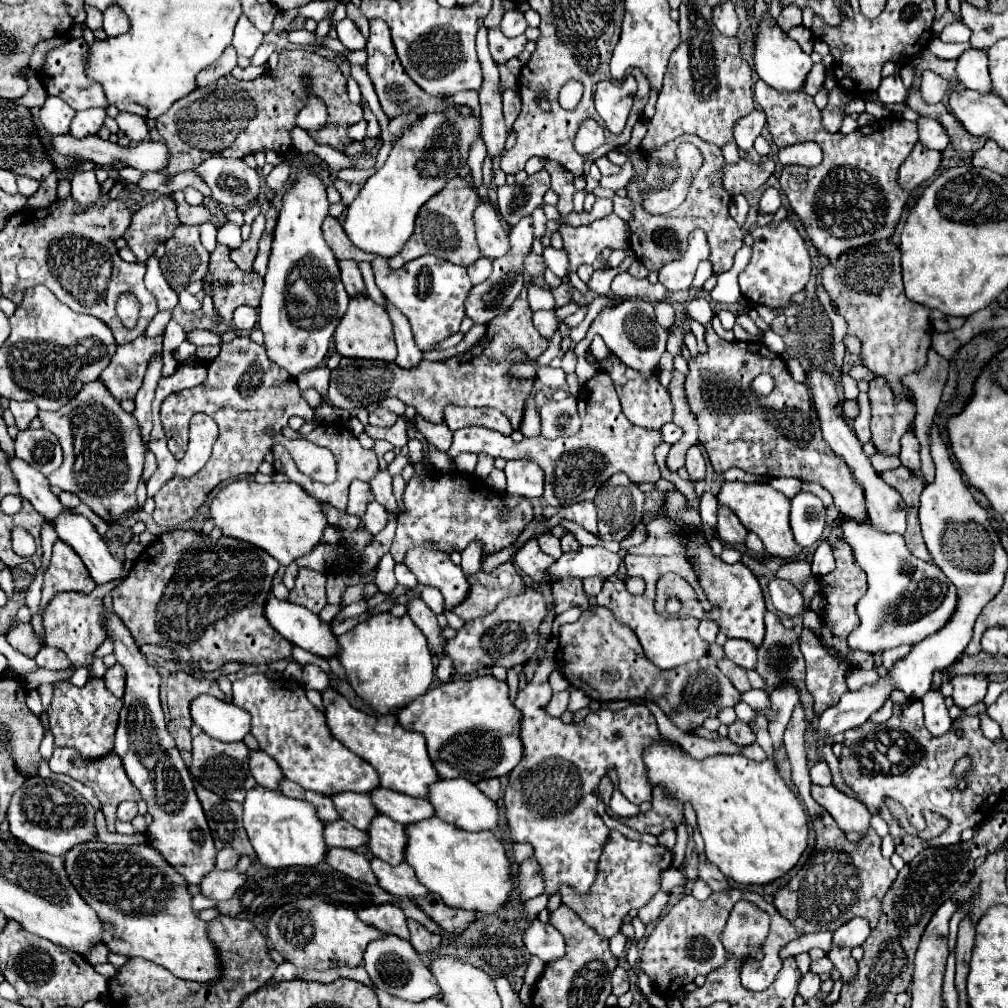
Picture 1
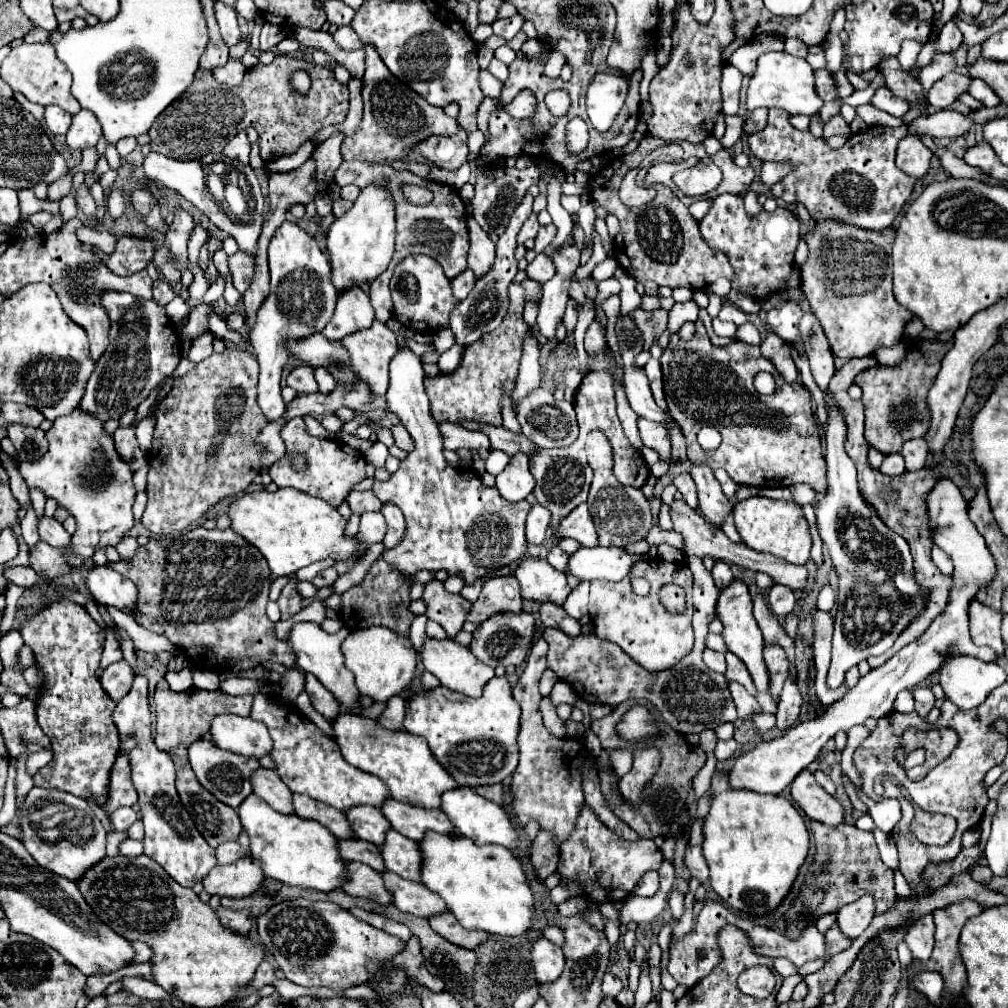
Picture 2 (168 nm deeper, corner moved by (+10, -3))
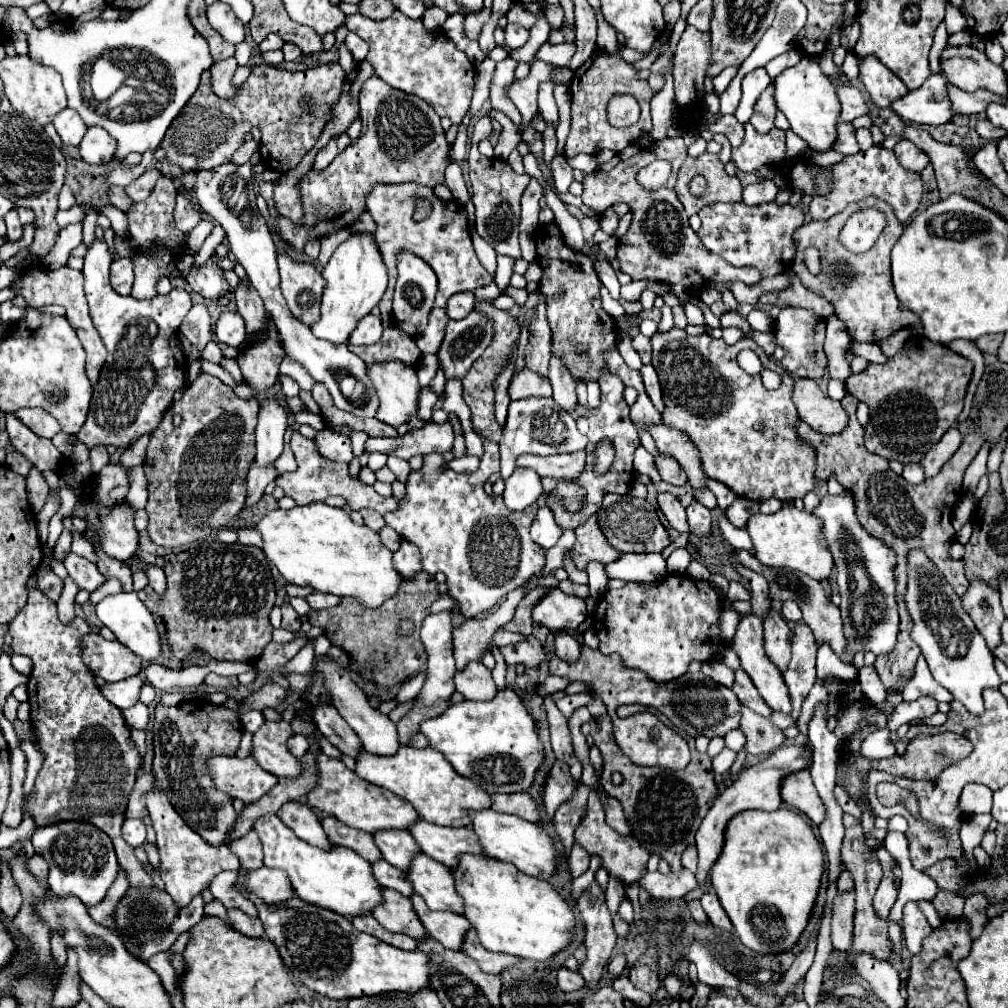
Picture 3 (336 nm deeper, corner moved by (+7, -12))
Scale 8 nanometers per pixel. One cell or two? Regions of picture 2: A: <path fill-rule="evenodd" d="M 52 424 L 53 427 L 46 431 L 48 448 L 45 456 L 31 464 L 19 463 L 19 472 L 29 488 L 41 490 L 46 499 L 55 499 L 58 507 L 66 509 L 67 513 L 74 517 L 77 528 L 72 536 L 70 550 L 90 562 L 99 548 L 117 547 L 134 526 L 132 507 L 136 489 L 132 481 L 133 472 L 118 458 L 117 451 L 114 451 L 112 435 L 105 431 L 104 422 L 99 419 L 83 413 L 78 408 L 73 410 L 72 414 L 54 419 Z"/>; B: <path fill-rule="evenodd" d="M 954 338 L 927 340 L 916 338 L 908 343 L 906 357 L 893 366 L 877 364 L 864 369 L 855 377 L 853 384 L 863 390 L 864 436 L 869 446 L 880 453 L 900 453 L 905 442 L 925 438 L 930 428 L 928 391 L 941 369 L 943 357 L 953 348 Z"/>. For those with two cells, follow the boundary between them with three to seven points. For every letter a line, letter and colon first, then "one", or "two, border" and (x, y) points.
A: one
B: one

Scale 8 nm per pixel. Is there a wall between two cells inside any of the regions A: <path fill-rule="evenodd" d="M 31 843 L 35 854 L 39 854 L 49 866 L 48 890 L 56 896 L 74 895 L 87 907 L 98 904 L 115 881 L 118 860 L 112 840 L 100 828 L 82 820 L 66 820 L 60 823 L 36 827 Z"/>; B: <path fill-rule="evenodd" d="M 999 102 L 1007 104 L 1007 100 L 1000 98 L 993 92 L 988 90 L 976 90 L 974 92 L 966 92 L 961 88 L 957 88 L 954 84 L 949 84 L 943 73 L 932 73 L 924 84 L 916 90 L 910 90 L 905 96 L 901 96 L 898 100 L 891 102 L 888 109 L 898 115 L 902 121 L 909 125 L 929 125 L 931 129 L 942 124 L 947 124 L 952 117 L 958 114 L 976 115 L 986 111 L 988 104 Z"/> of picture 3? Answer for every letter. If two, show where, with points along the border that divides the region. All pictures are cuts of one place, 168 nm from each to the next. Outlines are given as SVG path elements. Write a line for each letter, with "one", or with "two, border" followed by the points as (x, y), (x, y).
A: one
B: two, border (948, 83), (946, 85), (947, 99), (954, 114)

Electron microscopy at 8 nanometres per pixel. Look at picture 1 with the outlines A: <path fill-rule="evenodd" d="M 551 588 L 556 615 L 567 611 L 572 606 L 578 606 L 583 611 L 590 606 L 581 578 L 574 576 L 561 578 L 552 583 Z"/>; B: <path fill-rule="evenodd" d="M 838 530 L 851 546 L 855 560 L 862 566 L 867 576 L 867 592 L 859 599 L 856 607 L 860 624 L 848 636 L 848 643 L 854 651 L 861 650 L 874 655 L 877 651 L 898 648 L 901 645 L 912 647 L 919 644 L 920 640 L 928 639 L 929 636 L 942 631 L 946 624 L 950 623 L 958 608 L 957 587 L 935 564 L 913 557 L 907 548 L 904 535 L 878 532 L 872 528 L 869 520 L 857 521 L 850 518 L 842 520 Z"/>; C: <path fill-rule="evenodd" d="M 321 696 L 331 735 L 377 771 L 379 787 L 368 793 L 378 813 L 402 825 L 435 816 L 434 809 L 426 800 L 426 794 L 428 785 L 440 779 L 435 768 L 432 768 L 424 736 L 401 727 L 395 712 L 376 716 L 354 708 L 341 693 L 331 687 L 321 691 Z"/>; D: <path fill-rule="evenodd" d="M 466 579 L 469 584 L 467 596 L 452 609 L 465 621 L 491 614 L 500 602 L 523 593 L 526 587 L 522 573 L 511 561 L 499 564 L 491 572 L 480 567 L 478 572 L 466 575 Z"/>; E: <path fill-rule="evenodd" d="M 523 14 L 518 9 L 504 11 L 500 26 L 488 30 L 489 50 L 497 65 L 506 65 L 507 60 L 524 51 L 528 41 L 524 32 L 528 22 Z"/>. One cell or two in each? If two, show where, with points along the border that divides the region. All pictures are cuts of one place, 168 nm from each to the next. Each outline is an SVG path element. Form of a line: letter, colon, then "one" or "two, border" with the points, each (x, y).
A: one
B: one
C: two, border (379, 785), (407, 793), (411, 796), (425, 798)
D: one
E: two, border (498, 26), (508, 37), (519, 34), (523, 35)

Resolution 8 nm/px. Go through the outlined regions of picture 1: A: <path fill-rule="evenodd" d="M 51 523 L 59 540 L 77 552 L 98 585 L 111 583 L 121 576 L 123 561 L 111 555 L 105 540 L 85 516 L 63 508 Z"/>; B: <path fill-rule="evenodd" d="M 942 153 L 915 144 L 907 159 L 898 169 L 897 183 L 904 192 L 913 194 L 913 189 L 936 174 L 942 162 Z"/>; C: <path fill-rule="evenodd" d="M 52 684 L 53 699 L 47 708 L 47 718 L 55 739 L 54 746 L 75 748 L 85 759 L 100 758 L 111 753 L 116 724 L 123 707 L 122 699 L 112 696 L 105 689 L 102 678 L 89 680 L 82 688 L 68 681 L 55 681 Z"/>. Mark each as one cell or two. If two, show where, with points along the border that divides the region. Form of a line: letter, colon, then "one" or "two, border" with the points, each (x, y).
A: one
B: one
C: one

